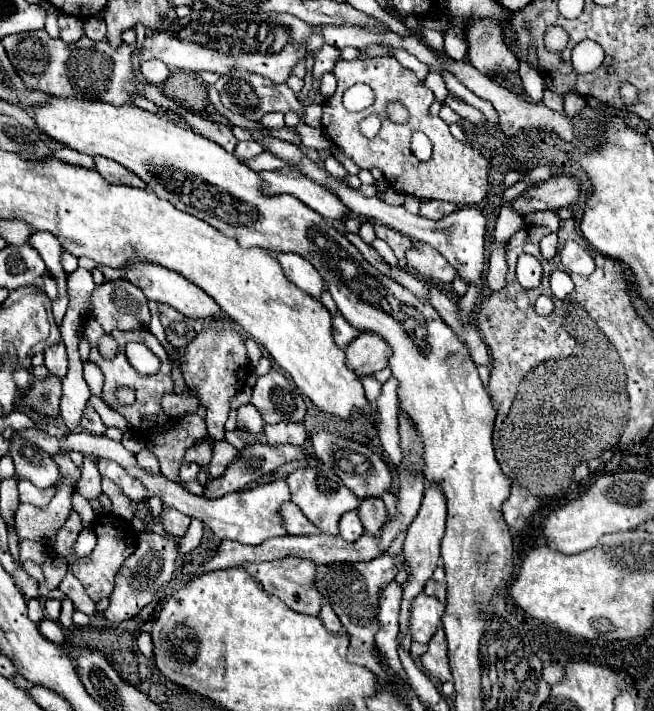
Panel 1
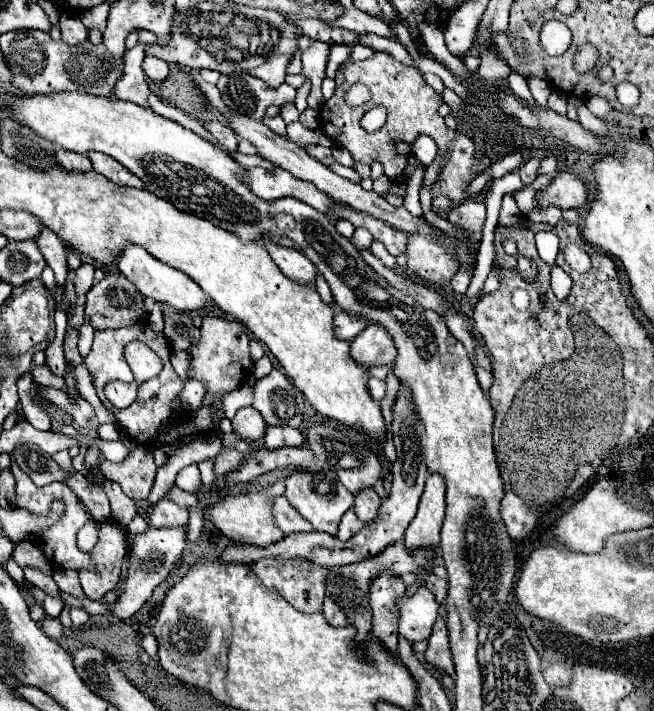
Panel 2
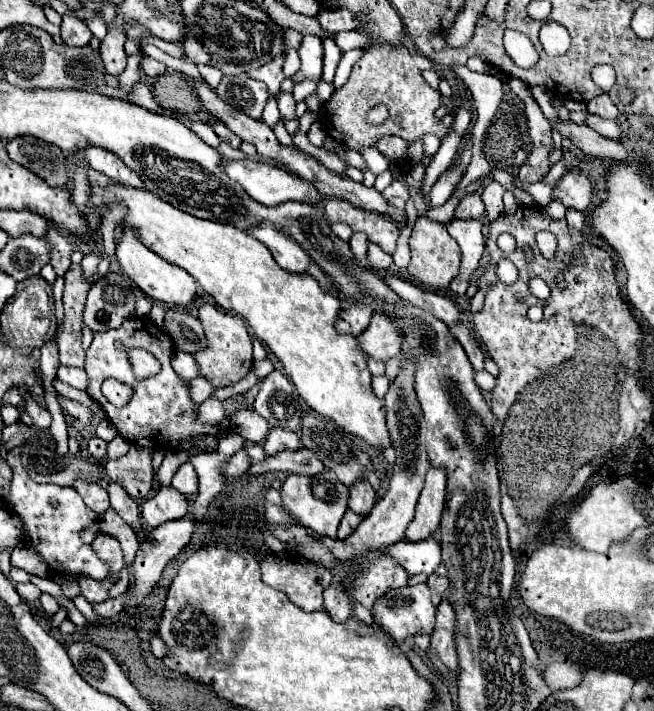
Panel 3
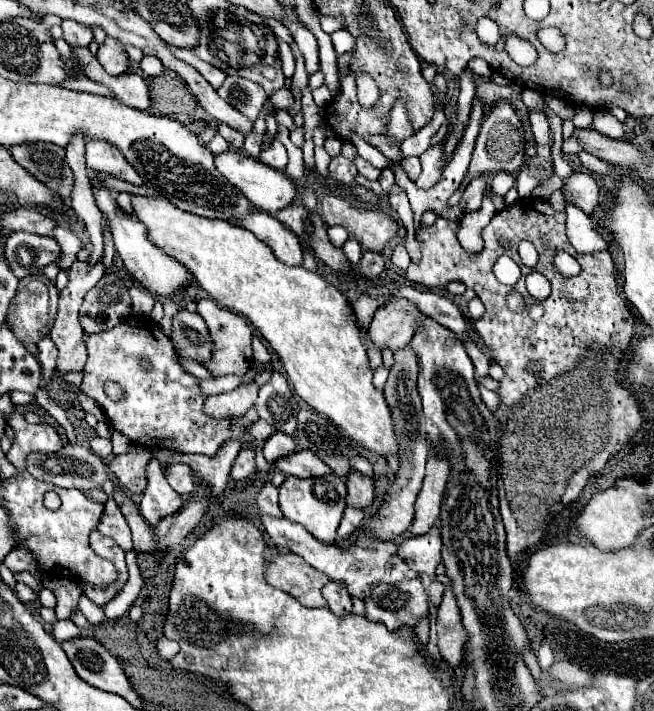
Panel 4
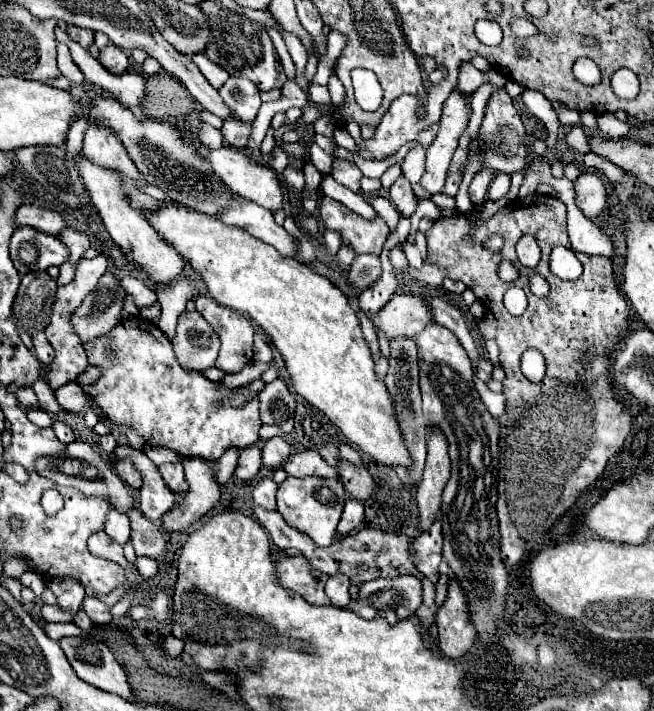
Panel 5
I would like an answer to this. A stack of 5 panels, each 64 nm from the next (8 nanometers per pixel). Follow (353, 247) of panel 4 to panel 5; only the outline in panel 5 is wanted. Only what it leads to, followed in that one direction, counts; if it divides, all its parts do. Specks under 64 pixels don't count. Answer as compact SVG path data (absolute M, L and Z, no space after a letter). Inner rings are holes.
M344 244L344 246L338 250L338 254L336 254L336 262L340 262L344 268L348 268L354 258L356 258L354 248L352 248L352 246L346 246L346 244Z

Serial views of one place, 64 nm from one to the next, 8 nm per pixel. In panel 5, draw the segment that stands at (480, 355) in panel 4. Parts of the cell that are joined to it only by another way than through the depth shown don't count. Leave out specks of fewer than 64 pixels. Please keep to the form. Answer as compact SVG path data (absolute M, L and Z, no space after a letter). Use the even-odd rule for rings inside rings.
M478 358L478 362L476 362L476 376L478 376L482 382L486 382L486 380L490 380L492 368L494 368L494 366L492 366L488 360Z

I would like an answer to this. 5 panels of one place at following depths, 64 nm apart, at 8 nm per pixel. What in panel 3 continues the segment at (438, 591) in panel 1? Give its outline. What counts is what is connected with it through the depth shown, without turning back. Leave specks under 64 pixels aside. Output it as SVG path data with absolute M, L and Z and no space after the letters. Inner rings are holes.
M430 574L426 584L428 584L428 588L432 590L432 602L440 604L440 600L444 598L444 594L446 594L446 590L448 590L448 586L450 586L450 580L448 580L446 576L436 576L436 574Z

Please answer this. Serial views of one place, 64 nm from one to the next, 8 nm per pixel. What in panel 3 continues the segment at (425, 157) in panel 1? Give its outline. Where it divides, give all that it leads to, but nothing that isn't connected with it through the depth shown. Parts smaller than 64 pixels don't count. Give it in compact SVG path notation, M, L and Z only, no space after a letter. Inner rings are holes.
M425 134L421 139L423 142L424 156L433 157L441 145L441 140L431 134Z

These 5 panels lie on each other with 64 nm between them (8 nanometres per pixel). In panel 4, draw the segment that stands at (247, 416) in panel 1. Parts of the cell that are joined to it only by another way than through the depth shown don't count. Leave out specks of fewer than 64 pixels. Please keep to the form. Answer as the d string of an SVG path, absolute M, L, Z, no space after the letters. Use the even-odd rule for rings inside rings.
M260 418L248 428L248 434L250 434L254 440L258 440L258 442L264 442L272 432L274 432L274 426L270 426L268 422L264 422L264 420L260 420Z

